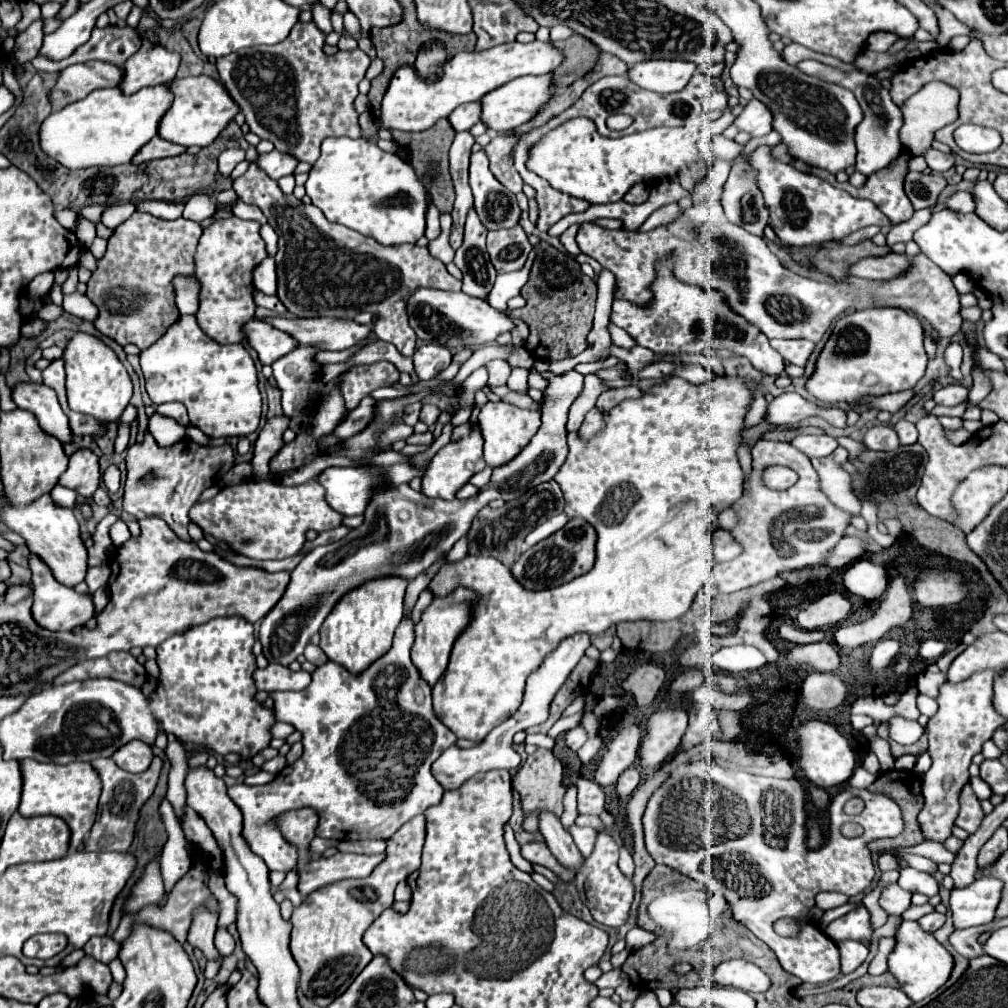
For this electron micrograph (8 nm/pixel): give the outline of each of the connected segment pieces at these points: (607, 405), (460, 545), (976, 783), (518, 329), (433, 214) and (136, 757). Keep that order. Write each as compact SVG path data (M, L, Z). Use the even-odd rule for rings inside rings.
M629 385L621 388L611 389L603 392L599 396L596 407L601 412L606 412L612 407L616 406L620 401L623 401L627 398L638 398L643 395L643 392L636 386Z
M460 539L460 541L454 545L454 551L450 551L450 555L448 555L448 563L462 561L462 559L466 557L466 551L468 551L468 547L466 547L466 539Z
M972 777L972 781L970 781L970 785L972 785L972 789L974 789L974 793L978 795L978 799L990 799L992 797L992 791L990 791L990 787L980 779L980 777Z
M514 319L514 323L516 323L516 327L512 331L512 345L522 347L526 343L526 339L528 339L528 327L520 319Z
M432 205L430 215L426 217L426 237L432 241L440 235L440 219L438 219L438 209Z
M134 741L134 743L128 743L126 747L118 749L112 757L116 761L116 765L128 773L144 773L152 759L154 759L154 753L152 753L152 747L142 743L142 741Z

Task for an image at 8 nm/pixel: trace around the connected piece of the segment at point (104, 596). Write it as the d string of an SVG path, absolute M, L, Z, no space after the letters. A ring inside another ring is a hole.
M106 587L98 589L98 591L92 595L92 601L94 601L94 607L96 607L96 615L106 607L108 599L110 599L110 593L108 593L108 589L106 589Z

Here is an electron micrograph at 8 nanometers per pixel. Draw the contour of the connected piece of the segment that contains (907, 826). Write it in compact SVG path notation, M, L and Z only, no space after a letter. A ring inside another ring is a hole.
M888 771L878 777L878 781L870 787L872 793L882 793L896 801L902 811L904 831L894 839L876 839L868 843L870 851L882 851L892 847L910 847L922 843L922 833L918 831L916 815L922 809L922 791L920 791L920 777L910 771Z

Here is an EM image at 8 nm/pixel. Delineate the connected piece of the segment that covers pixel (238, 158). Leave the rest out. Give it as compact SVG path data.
M227 149L218 157L218 171L222 175L230 175L238 163L245 159L245 151L242 149Z

